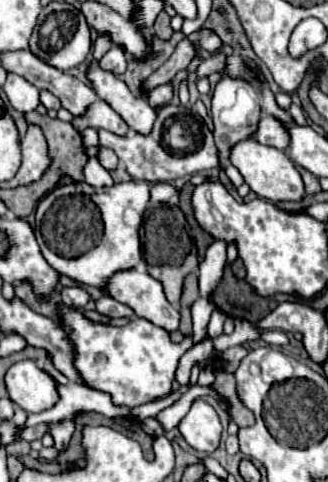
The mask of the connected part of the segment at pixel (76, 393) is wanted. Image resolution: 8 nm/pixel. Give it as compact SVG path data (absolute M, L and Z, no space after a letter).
M53 378L59 395L59 400L51 409L37 413L37 415L29 415L25 425L21 425L21 429L25 427L33 427L39 423L47 423L47 421L61 421L61 419L73 419L81 413L87 411L95 411L101 413L109 419L115 417L129 417L131 409L129 407L117 407L111 403L111 397L103 391L95 391L91 387L85 387L81 383L69 383L62 385Z

